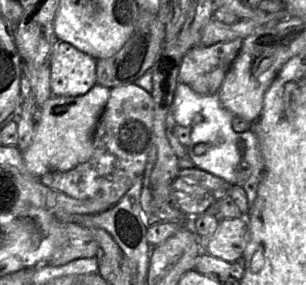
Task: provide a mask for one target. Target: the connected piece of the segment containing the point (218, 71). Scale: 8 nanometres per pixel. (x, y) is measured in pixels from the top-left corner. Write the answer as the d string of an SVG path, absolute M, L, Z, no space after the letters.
M237 38L211 46L193 47L182 61L179 82L202 96L218 94L243 42Z

